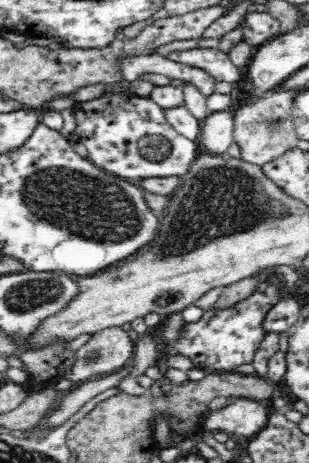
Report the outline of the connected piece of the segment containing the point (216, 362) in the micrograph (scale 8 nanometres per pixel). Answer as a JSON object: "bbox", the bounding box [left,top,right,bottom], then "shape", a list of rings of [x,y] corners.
{"bbox":[157,282,283,374],"shape":[[[260,282],[255,292],[235,304],[229,310],[221,312],[204,312],[202,318],[195,323],[187,323],[184,333],[178,343],[168,342],[165,348],[165,356],[157,362],[157,367],[165,374],[167,368],[166,359],[176,352],[187,355],[193,364],[200,364],[199,368],[211,368],[218,372],[235,372],[237,366],[252,362],[255,351],[259,348],[261,340],[266,333],[262,327],[262,320],[265,313],[283,299],[282,290],[271,283]]]}

